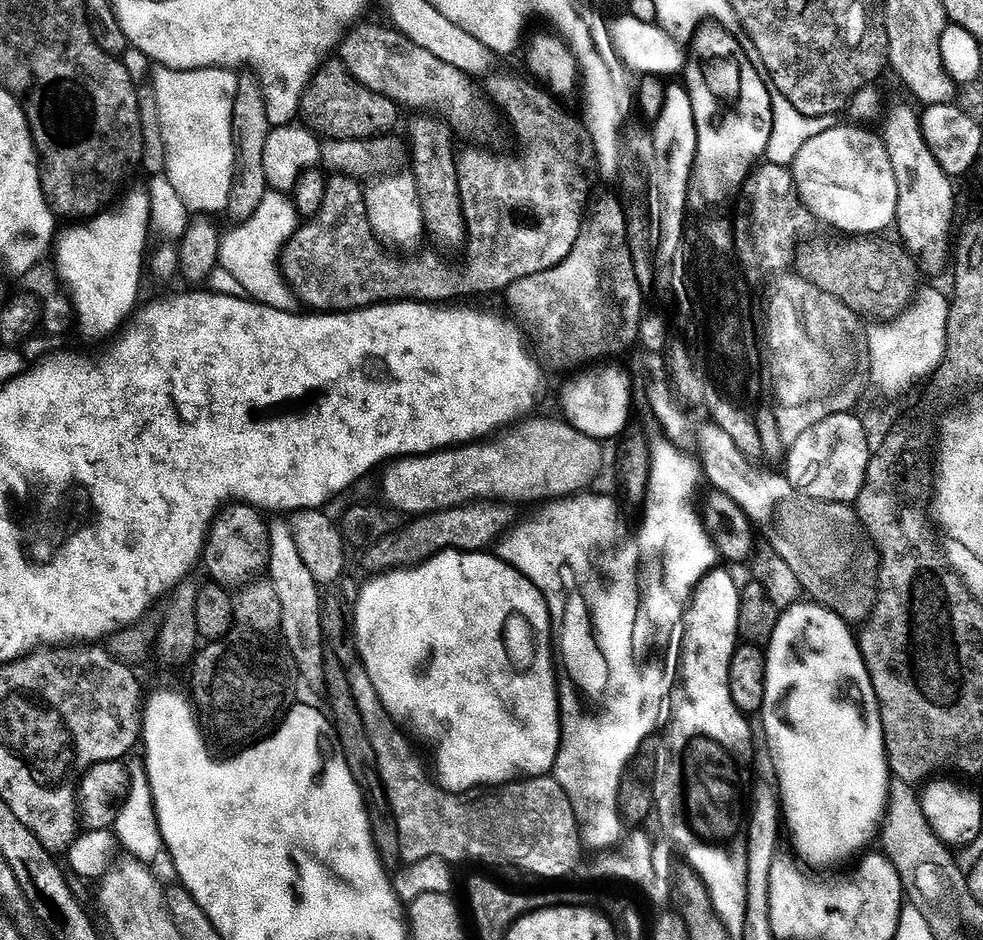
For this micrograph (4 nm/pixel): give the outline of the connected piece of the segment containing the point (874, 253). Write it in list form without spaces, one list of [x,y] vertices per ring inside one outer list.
[[[839,232],[831,233],[830,235],[832,236],[822,235],[823,234],[813,235],[806,241],[798,244],[798,246],[796,247],[796,258],[793,265],[795,273],[797,273],[801,278],[806,279],[812,285],[816,286],[820,291],[824,291],[832,295],[834,298],[839,299],[852,311],[863,317],[866,317],[867,319],[869,319],[868,317],[870,317],[872,318],[870,320],[875,320],[878,322],[887,322],[894,320],[907,307],[905,305],[910,298],[911,292],[916,291],[919,288],[921,282],[924,282],[924,275],[920,269],[919,264],[917,263],[915,257],[913,257],[913,255],[911,255],[911,253],[907,251],[906,247],[902,244],[901,241],[894,240],[894,243],[892,243],[891,246],[884,248],[883,244],[878,241],[881,239],[874,237],[873,235],[846,235]]]

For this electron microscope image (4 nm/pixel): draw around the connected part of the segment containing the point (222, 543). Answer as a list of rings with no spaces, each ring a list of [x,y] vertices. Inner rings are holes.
[[[228,506],[223,509],[219,513],[219,516],[216,518],[215,522],[211,525],[209,536],[206,540],[206,550],[207,550],[207,556],[208,551],[210,552],[208,556],[208,564],[212,570],[210,576],[214,583],[217,584],[218,587],[224,588],[220,590],[230,590],[226,588],[244,588],[247,586],[248,583],[251,582],[252,579],[256,576],[256,571],[259,570],[260,567],[264,564],[264,552],[266,554],[266,520],[263,515],[255,507],[252,506]]]

